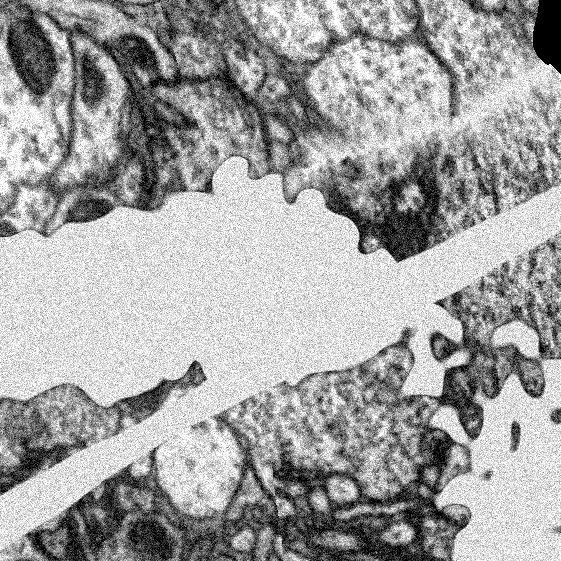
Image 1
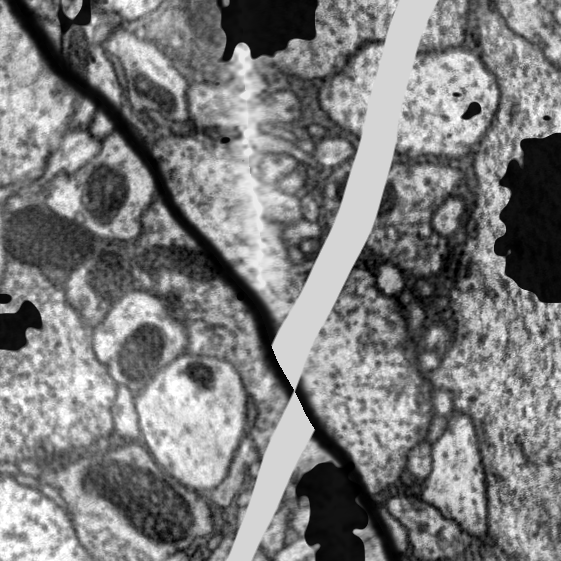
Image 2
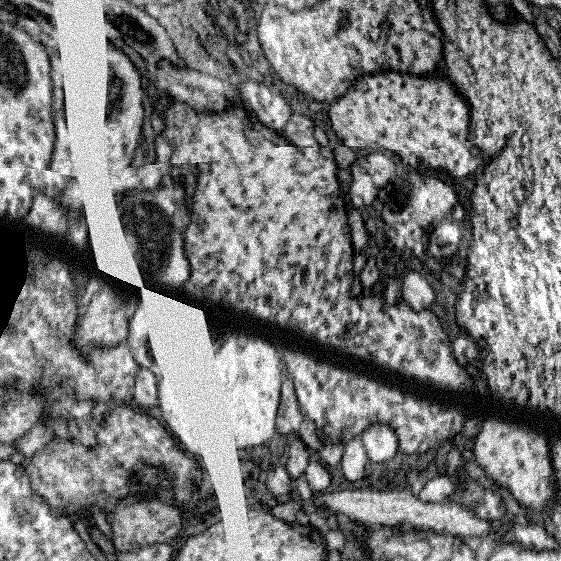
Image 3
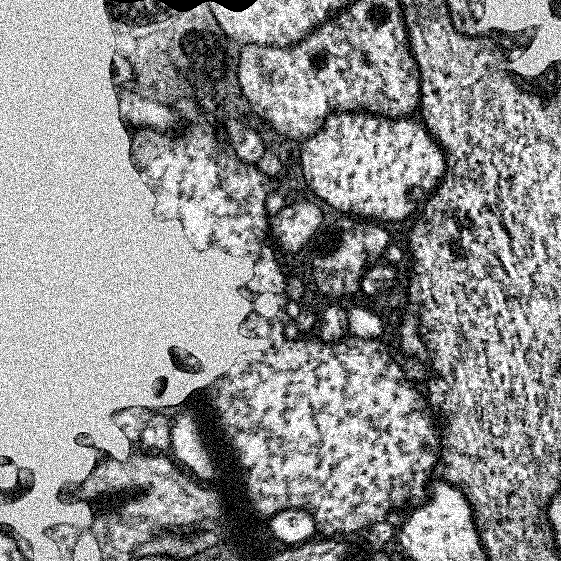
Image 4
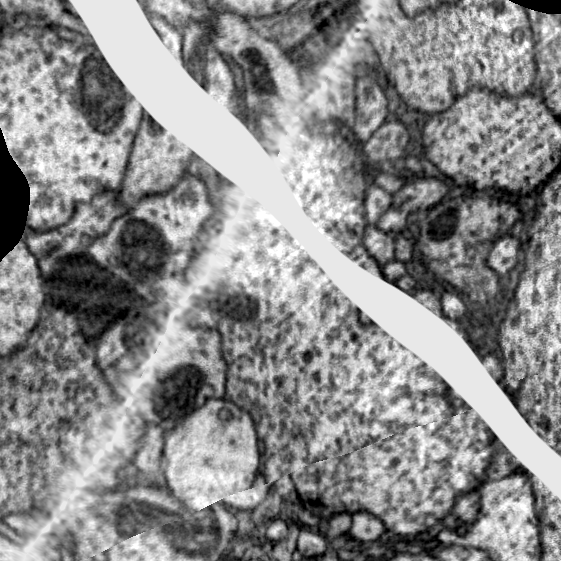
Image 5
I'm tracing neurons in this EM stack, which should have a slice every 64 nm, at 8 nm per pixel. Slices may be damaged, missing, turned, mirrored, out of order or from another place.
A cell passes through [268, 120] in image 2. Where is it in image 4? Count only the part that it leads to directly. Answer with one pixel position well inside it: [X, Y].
[269, 164]

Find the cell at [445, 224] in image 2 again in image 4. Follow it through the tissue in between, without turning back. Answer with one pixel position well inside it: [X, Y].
[383, 276]

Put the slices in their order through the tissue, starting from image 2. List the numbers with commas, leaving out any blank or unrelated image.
2, 5, 1, 3, 4

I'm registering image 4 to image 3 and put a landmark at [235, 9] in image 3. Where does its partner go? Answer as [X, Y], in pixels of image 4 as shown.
[213, 47]

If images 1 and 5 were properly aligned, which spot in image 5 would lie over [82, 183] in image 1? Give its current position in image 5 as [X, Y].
[135, 210]

